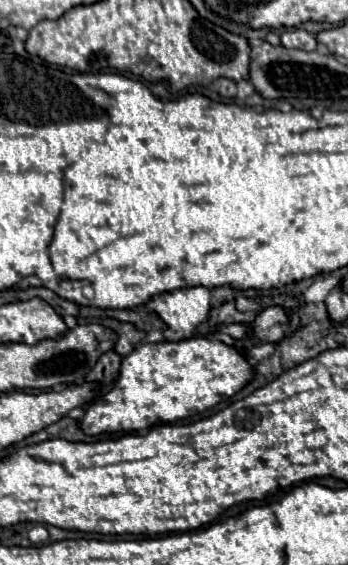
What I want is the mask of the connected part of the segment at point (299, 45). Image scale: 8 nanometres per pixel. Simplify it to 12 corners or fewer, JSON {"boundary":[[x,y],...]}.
{"boundary":[[303,29],[281,33],[281,45],[317,51],[315,35]]}

